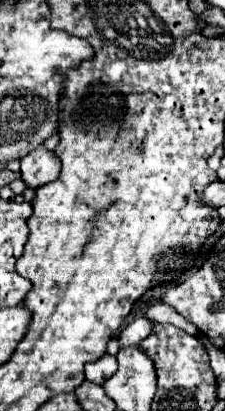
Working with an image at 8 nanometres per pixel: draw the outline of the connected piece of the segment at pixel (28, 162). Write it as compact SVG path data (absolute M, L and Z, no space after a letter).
M40 145L40 149L30 151L26 157L20 159L20 163L22 181L34 189L54 181L60 173L60 157L56 155L56 151L50 151L44 145Z

